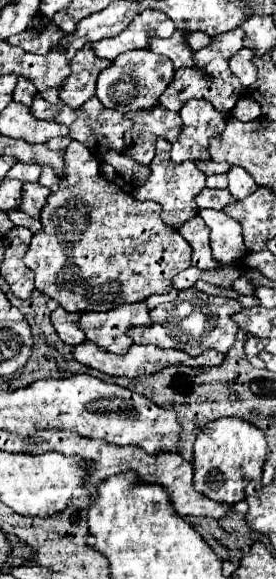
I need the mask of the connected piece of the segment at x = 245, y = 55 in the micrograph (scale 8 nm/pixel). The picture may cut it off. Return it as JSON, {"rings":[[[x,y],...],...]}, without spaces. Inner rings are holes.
{"rings":[[[241,49],[229,59],[229,69],[239,77],[243,87],[249,87],[257,79],[257,69],[251,63],[251,59],[253,59],[251,49]]]}

